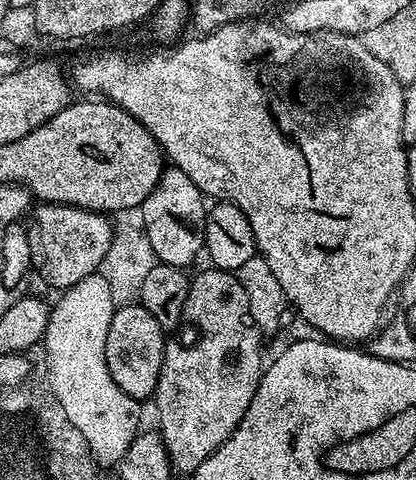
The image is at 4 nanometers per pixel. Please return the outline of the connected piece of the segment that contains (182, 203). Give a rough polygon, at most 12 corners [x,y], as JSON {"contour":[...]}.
{"contour":[[163,169],[141,205],[154,257],[189,267],[203,251],[202,190]]}

